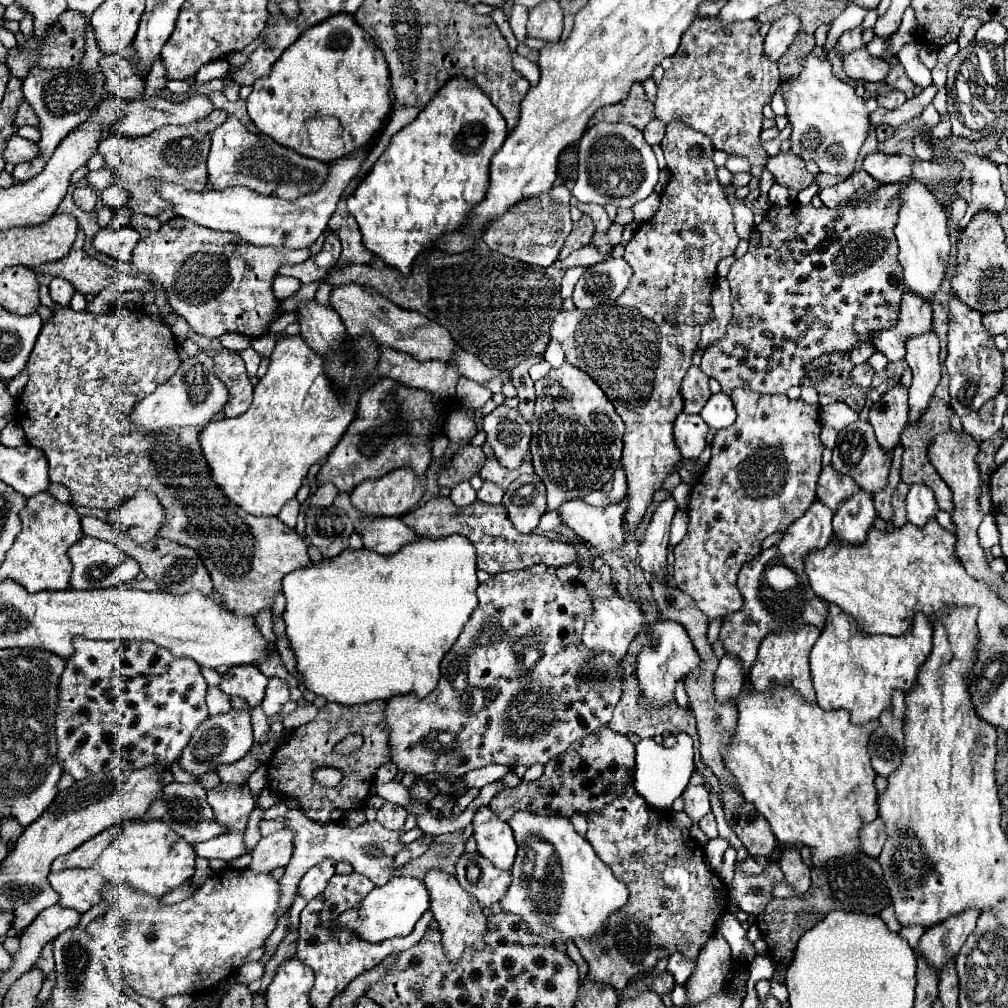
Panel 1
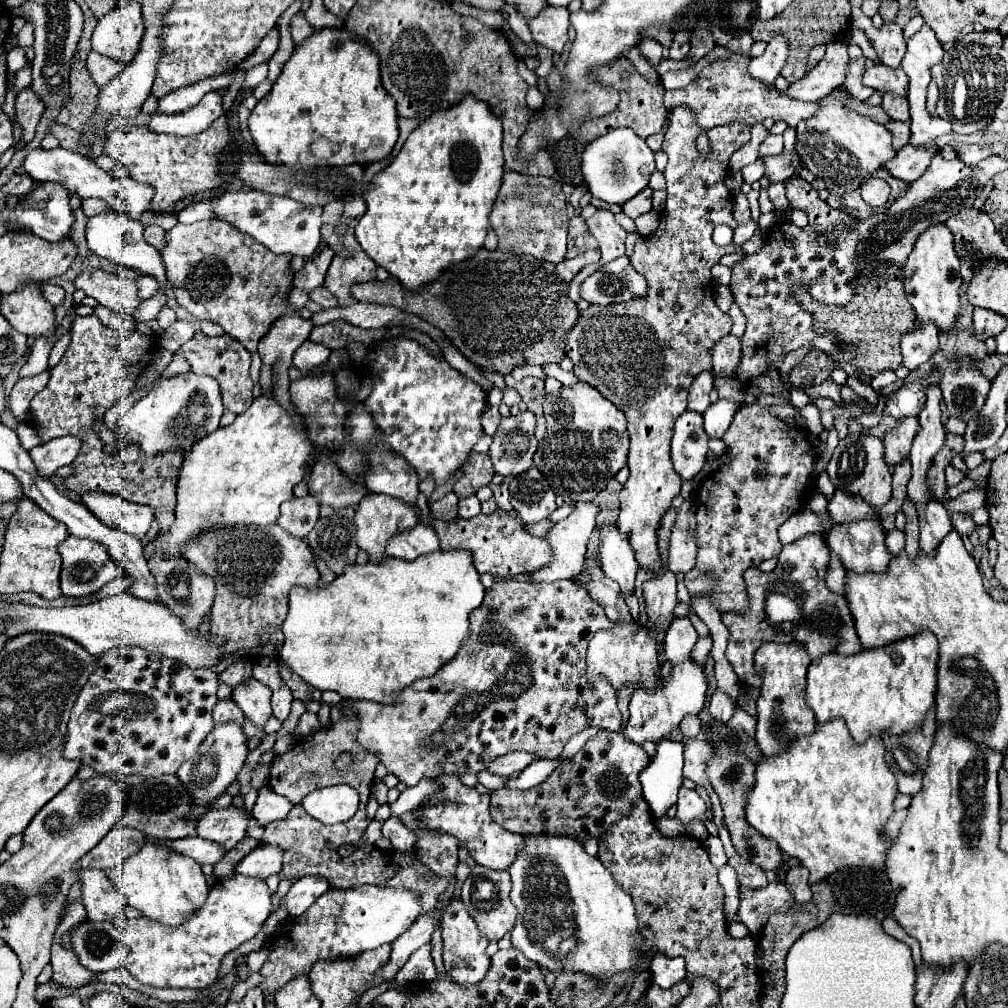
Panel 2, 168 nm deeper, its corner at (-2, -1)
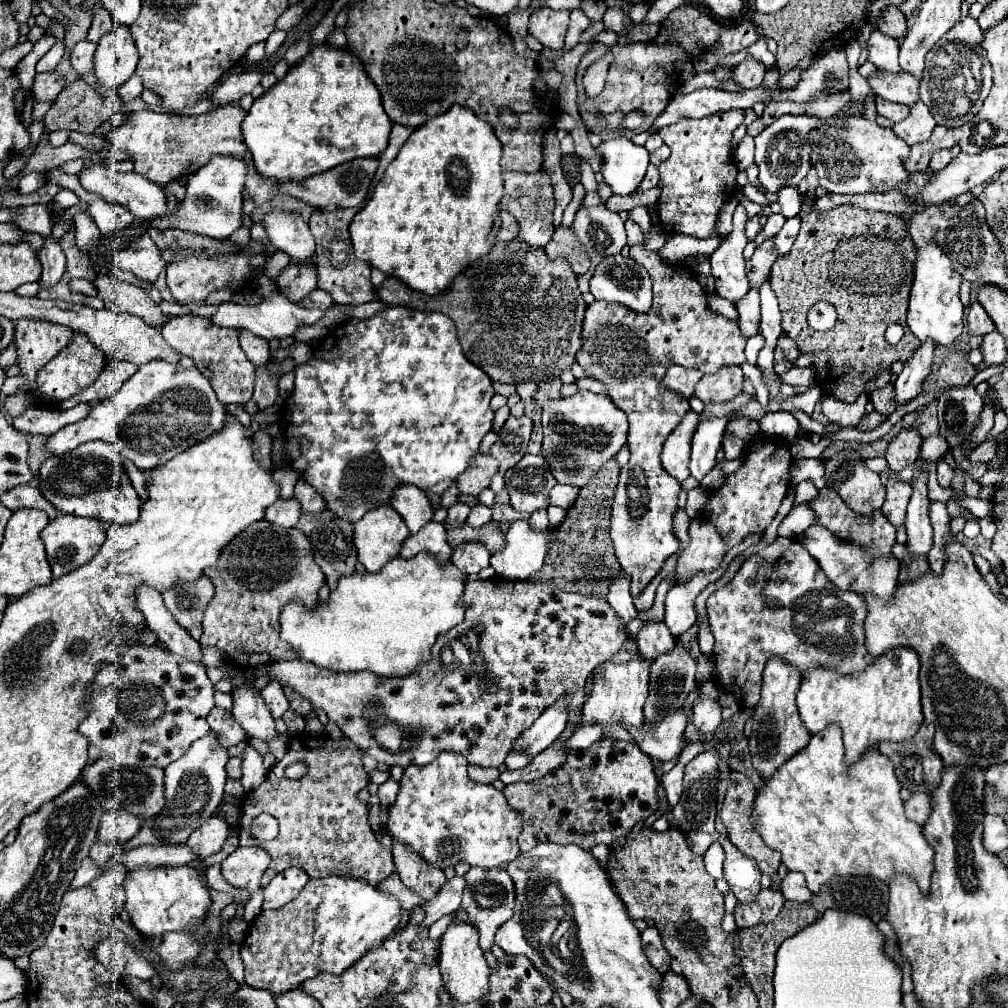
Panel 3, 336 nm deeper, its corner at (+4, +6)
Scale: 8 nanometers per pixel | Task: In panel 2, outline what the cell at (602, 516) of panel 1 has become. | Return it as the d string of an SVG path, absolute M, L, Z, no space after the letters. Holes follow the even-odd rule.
M607 523L597 527L599 533L599 563L607 577L619 583L621 593L633 591L635 573L639 569L629 539L621 535L617 523Z

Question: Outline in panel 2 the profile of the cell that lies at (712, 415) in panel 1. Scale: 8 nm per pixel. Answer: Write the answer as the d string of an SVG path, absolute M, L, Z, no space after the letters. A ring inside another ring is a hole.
M719 399L717 403L709 405L709 409L703 413L705 433L709 437L723 437L723 433L733 423L737 409L739 409L739 401L733 399Z

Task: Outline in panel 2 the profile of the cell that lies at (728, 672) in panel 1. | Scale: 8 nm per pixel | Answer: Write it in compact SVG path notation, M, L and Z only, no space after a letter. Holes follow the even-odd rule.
M717 689L711 697L711 703L709 703L709 713L715 721L721 721L721 723L727 723L733 713L735 713L735 701L721 689Z

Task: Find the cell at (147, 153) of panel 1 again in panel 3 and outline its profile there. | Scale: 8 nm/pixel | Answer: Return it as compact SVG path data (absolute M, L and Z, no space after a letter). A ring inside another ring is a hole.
M215 106L205 114L187 116L181 120L177 114L165 112L135 112L127 124L121 124L109 132L109 140L133 154L135 172L149 178L157 184L167 184L169 180L191 176L201 166L209 162L211 156L223 154L233 158L243 158L247 154L247 146L241 138L241 122L245 118L245 110L239 106Z

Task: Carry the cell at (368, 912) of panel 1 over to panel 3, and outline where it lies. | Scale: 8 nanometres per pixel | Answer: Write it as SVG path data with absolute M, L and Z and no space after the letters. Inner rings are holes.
M311 878L305 888L299 892L295 900L279 910L263 910L247 930L247 936L241 944L241 960L245 966L245 982L253 988L269 990L271 994L285 994L289 990L299 988L307 978L313 978L321 972L329 972L333 976L343 974L349 966L353 966L363 954L381 946L401 920L401 906L389 894L379 892L375 886L357 882L355 878Z

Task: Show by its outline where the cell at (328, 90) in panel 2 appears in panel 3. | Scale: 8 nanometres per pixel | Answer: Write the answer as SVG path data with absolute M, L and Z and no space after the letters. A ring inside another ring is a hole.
M329 44L313 48L297 66L287 72L281 82L253 102L251 110L241 122L241 136L249 154L253 156L257 174L273 180L277 186L289 180L301 182L353 158L379 156L387 148L389 132L391 120L383 110L381 94L367 78L363 66L359 66L359 58L355 58L349 50L339 50Z

